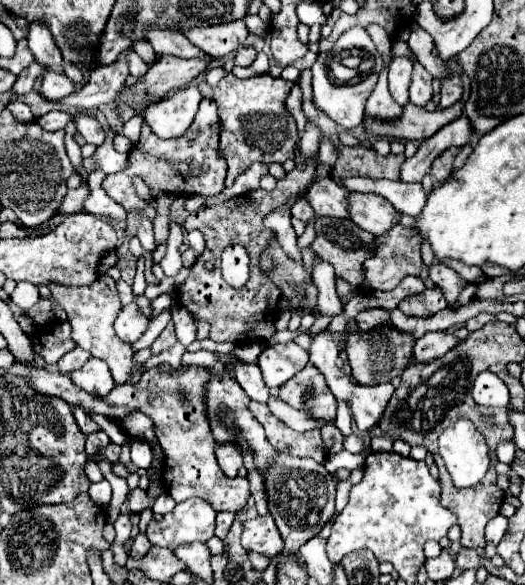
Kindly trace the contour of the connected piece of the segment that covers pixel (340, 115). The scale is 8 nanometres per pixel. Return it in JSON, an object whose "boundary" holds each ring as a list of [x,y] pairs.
{"boundary":[[[319,53],[311,68],[315,105],[343,129],[353,129],[365,119],[365,101],[377,83],[375,73],[355,85],[337,85],[329,77],[326,59],[326,53]]]}

